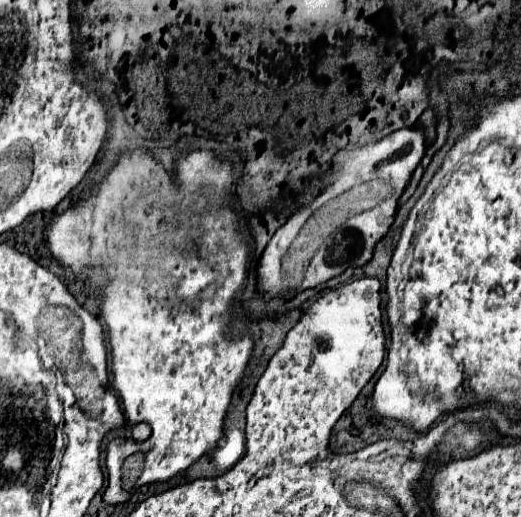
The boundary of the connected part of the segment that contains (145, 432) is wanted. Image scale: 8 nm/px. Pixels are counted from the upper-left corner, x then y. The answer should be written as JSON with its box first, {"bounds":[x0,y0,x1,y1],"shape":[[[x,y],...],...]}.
{"bounds":[130,424,150,440],"shape":[[[132,424],[130,426],[130,438],[132,440],[144,440],[144,438],[150,438],[150,426],[148,424]]]}

